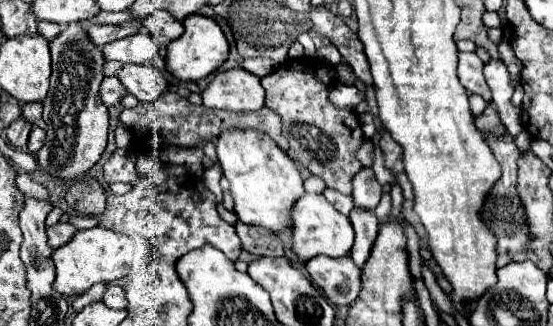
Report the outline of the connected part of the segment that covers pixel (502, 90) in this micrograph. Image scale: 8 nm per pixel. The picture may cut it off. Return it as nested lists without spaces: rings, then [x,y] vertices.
[[[491,59],[489,63],[485,63],[483,75],[485,75],[487,85],[493,91],[493,103],[495,103],[495,109],[497,109],[499,117],[501,117],[501,123],[507,125],[507,127],[519,123],[521,113],[511,103],[513,87],[509,85],[509,71],[507,71],[505,63],[501,59]]]

